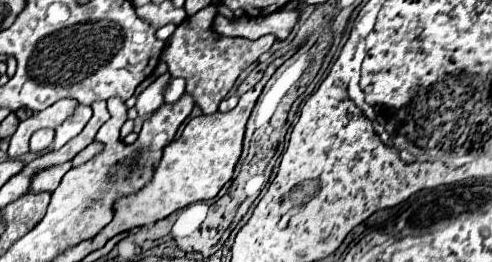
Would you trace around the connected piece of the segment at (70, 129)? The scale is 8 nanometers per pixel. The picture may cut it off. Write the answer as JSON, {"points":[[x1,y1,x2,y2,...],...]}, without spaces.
{"points":[[77,106,77,110,63,122,55,128,55,140,53,140,53,150,59,150,63,144,67,144,71,138,75,138,83,128,85,124,89,122,91,118,91,108,89,106]]}

